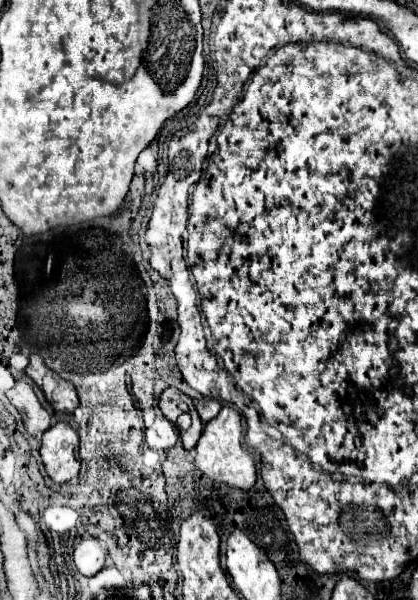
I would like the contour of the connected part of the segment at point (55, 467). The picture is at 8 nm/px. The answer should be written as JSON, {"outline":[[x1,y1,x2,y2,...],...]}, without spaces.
{"outline":[[56,422,50,426,40,442,40,456,46,474,54,482,68,482,78,476,80,456,78,456,78,434,68,422]]}

